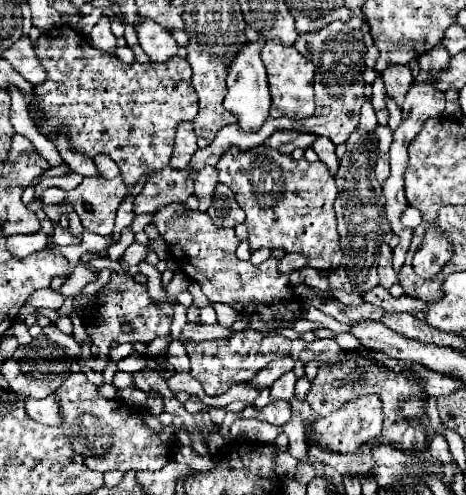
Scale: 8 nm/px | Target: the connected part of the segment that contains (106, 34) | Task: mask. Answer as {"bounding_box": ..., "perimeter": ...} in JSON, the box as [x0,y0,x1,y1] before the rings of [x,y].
{"bounding_box":[90,17,116,53],"perimeter":[[[102,17],[100,23],[92,29],[90,43],[92,43],[92,47],[96,47],[100,51],[106,51],[106,53],[114,53],[116,51],[116,37],[110,31],[110,21],[106,17]]]}

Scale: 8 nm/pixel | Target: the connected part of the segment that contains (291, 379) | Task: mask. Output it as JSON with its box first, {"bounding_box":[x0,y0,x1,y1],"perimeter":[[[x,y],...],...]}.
{"bounding_box":[270,373,296,401],"perimeter":[[[286,373],[284,377],[280,377],[272,389],[270,389],[270,401],[278,401],[278,399],[284,399],[284,401],[290,401],[294,397],[294,385],[296,385],[296,377],[294,373]]]}

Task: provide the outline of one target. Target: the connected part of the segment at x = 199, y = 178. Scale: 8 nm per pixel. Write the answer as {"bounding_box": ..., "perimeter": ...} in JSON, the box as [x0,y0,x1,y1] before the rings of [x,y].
{"bounding_box":[194,167,218,209],"perimeter":[[[204,167],[204,171],[200,171],[200,175],[196,175],[194,195],[198,197],[200,207],[206,207],[206,209],[210,207],[216,185],[218,185],[218,175],[216,175],[214,167]]]}

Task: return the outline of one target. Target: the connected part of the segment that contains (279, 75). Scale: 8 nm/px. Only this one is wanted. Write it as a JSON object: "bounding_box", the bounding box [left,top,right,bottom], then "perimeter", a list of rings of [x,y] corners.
{"bounding_box":[260,39,314,119],"perimeter":[[[268,39],[266,45],[262,47],[260,53],[266,71],[268,71],[268,85],[270,85],[270,95],[272,95],[272,107],[270,115],[272,117],[292,117],[292,119],[302,119],[310,117],[314,113],[314,65],[310,59],[300,55],[296,47],[284,47],[278,39]]]}

